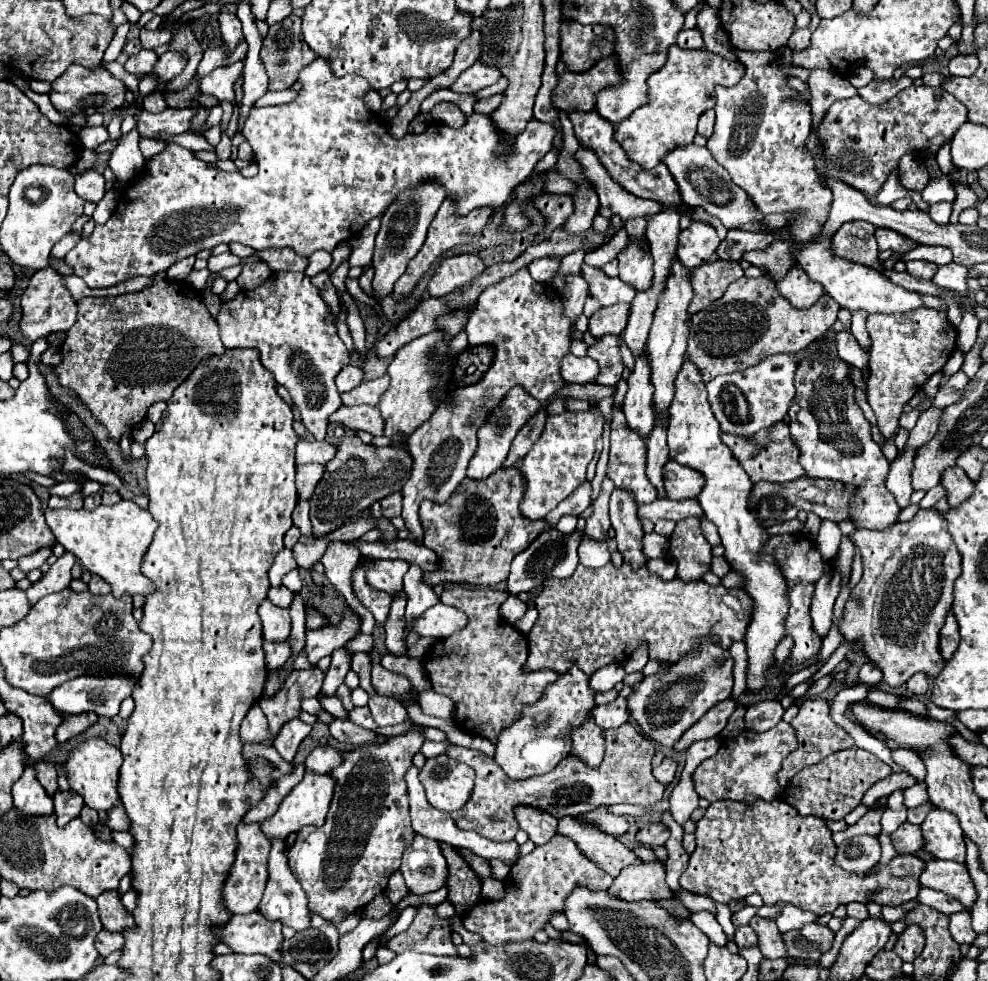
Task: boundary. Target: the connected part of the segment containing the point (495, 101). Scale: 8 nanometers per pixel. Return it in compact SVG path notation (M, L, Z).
M500 94L490 96L490 98L484 98L484 100L478 100L478 102L474 104L474 112L478 112L478 114L490 114L490 112L494 112L494 110L498 108L500 100L502 100Z

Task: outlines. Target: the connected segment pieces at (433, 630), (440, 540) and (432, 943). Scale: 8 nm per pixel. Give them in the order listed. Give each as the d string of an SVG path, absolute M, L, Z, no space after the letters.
M438 602L436 606L428 608L424 612L424 616L420 616L412 622L412 630L418 636L430 636L430 638L442 640L444 636L450 636L452 632L458 632L466 624L468 624L468 618L464 616L464 612Z
M500 468L488 480L468 480L464 478L460 488L444 504L432 504L426 500L420 504L420 522L424 528L424 546L440 556L440 570L426 574L426 584L472 584L472 586L494 586L508 578L512 552L500 546L502 538L512 526L522 526L530 532L530 542L544 530L548 530L544 520L524 520L520 518L520 496L524 492L524 478L520 478L518 468Z
M416 906L416 916L410 928L402 934L392 936L386 940L386 948L396 954L404 950L416 950L434 956L458 956L452 944L452 928L446 918L438 918L434 906Z

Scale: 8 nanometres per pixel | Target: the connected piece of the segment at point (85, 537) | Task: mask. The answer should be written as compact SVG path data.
M122 500L122 502L114 504L114 506L100 504L92 512L84 510L84 508L82 510L48 510L46 508L44 514L46 514L46 522L48 522L56 542L60 542L68 552L72 552L90 574L98 574L102 580L106 580L112 586L114 596L122 596L124 592L146 596L148 592L152 592L152 582L146 576L142 576L142 572L140 572L142 556L144 556L144 552L148 550L148 546L152 542L154 530L158 528L156 520L152 518L152 514L148 510L138 508L130 500Z

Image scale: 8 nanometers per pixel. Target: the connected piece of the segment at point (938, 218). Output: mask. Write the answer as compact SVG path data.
M938 202L930 206L930 218L937 224L944 225L949 222L952 212L952 204L949 202Z

